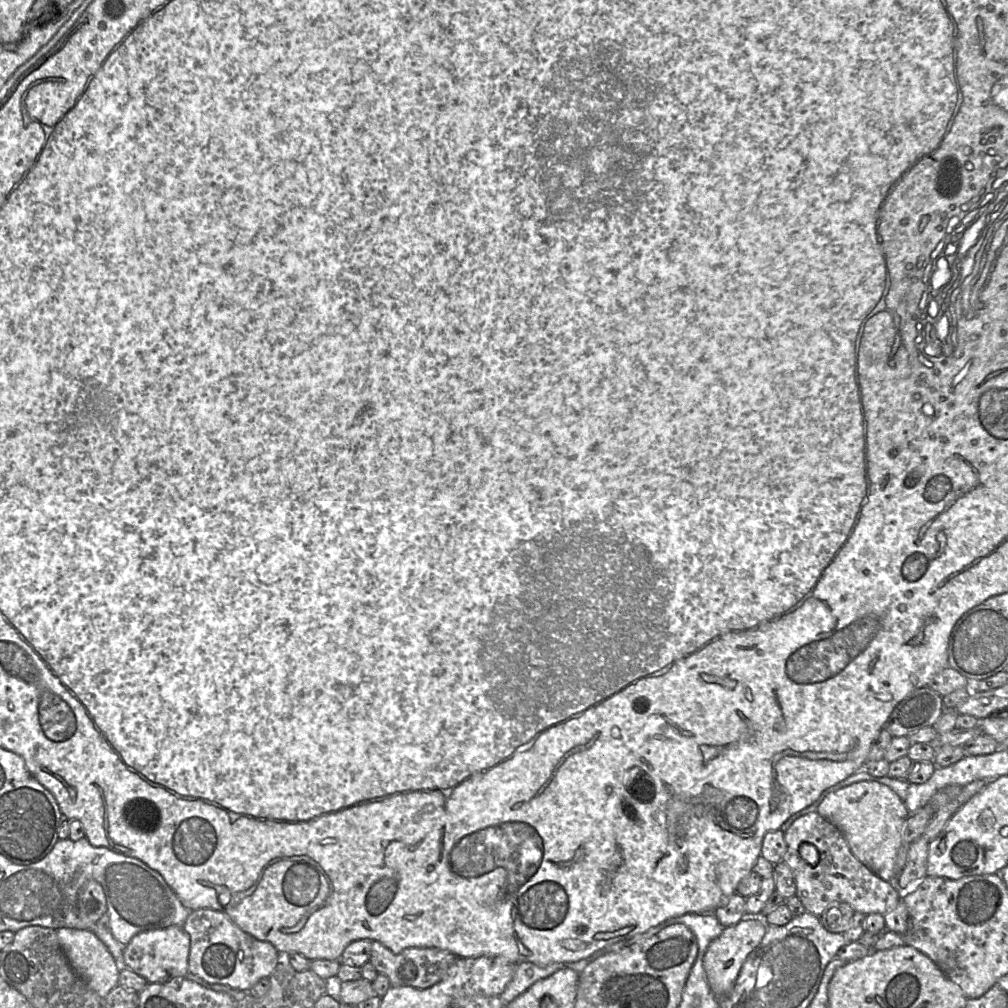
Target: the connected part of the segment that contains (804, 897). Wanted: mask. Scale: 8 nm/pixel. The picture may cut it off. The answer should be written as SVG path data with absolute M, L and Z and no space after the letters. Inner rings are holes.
M811 812L797 818L789 828L784 831L784 839L787 845L782 861L789 866L796 884L796 895L806 912L819 917L824 910L832 903L847 903L855 912L863 915L872 913L885 913L893 910L900 901L900 891L891 882L885 881L873 873L868 867L862 864L851 852L848 843L839 829L823 818L817 812ZM806 842L813 844L819 852L819 862L811 866L804 862L799 856L799 846Z

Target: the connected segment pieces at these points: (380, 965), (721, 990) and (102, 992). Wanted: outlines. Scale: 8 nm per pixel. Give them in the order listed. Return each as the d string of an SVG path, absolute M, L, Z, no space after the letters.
M372 940L368 962L374 966L378 973L387 976L391 986L411 986L425 989L441 981L456 958L454 954L437 948L411 947L393 953L380 942Z
M745 916L738 923L724 927L703 957L703 966L711 991L717 998L726 997L734 988L737 977L748 955L760 944L767 924L761 916Z
M56 930L70 966L102 999L119 985L122 969L107 947L89 930Z

